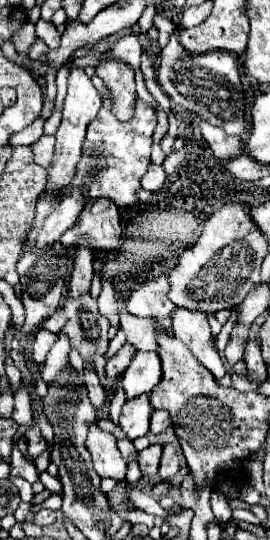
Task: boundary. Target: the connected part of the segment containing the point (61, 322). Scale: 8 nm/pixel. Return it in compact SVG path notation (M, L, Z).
M55 312L47 322L43 322L43 328L45 330L49 330L49 332L61 332L63 330L63 326L65 326L65 322L67 322L67 318L63 316L63 314L59 314L59 312Z

